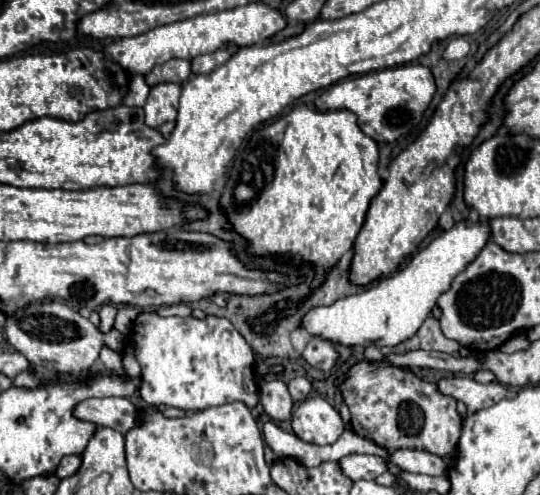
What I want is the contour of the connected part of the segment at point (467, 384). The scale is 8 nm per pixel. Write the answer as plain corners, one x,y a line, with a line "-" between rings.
443,377
437,381
439,393
453,397
455,401
461,401
467,405
467,415
491,407
497,401
505,397
505,387
497,381
493,383
477,383
471,377

